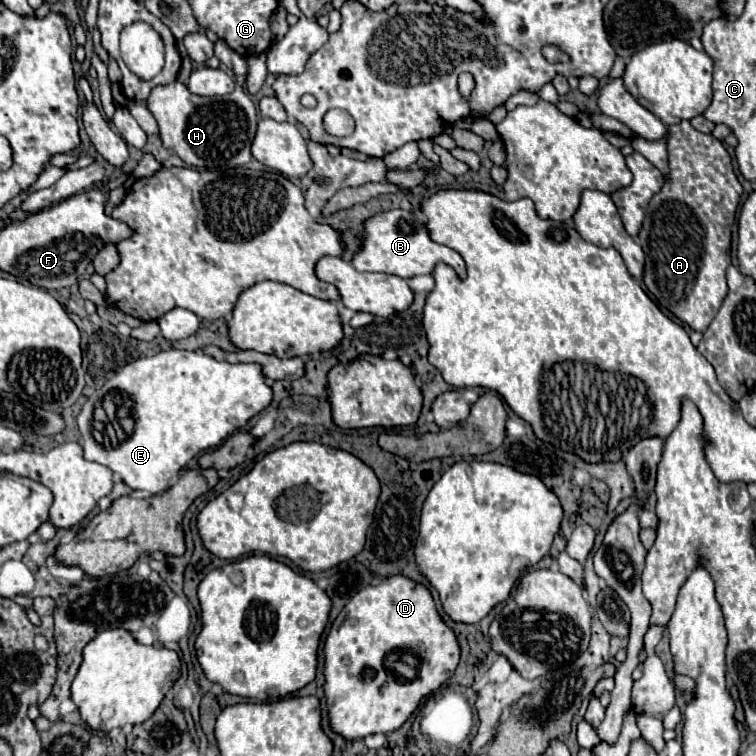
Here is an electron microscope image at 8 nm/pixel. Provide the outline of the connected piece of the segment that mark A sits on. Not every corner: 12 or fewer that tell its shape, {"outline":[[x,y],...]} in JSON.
{"outline":[[670,127],[644,285],[706,331],[742,195],[724,145]]}

